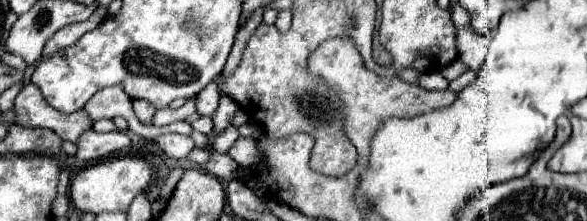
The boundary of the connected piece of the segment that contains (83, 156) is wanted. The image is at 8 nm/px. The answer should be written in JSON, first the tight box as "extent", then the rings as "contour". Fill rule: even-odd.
{"extent":[77,131,131,161],"contour":[[[87,131],[77,143],[77,159],[79,161],[97,161],[109,155],[127,153],[131,147],[131,139],[127,133],[113,131],[113,133],[95,133]]]}

